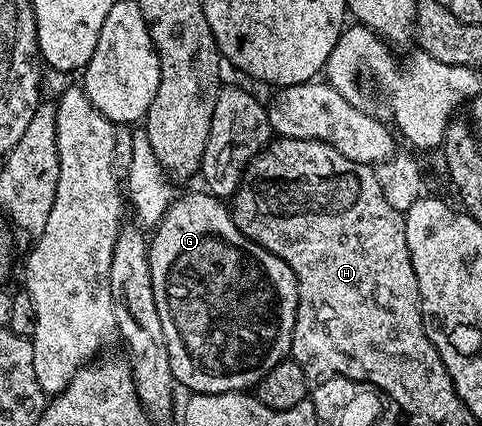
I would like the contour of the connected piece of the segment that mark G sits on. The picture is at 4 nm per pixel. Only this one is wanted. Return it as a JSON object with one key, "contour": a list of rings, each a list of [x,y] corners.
{"contour":[[[199,189],[191,195],[182,195],[173,200],[166,208],[157,227],[153,228],[148,239],[150,252],[148,253],[148,265],[150,266],[150,277],[152,293],[156,301],[156,313],[160,313],[160,329],[164,329],[164,341],[168,345],[168,361],[174,374],[175,384],[187,387],[187,392],[199,395],[222,395],[225,391],[235,393],[245,392],[253,388],[259,380],[271,371],[281,359],[287,358],[290,353],[290,342],[292,341],[292,329],[296,321],[296,309],[298,308],[298,286],[292,269],[280,257],[268,253],[260,245],[256,245],[234,224],[231,208],[217,195],[207,193]]]}

